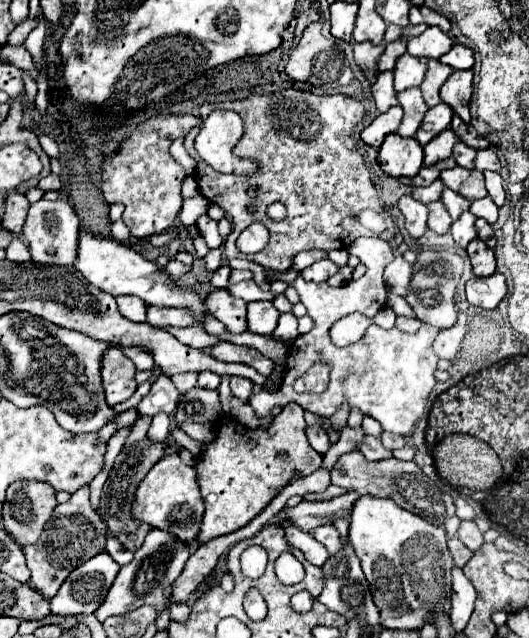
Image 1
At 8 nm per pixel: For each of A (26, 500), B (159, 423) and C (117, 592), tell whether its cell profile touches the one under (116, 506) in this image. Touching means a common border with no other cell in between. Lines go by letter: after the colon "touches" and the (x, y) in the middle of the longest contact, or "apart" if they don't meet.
A: apart
B: touches (154, 442)
C: touches (143, 540)

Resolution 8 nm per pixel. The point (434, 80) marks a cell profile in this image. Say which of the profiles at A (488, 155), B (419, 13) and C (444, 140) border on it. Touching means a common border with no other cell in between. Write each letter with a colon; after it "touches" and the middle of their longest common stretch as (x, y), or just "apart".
A: apart
B: apart
C: apart

